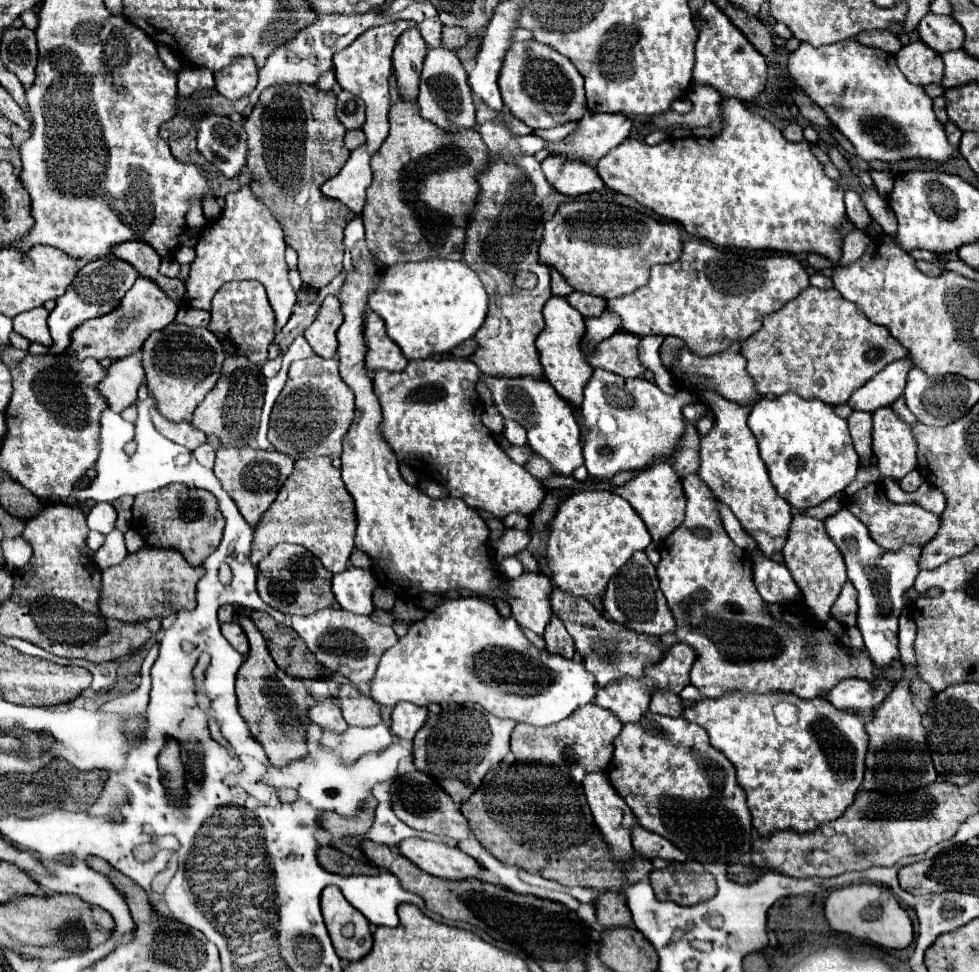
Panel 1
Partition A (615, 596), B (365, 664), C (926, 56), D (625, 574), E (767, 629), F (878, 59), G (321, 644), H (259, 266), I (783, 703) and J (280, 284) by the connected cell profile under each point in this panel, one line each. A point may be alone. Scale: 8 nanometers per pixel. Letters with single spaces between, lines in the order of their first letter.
A D
B G
C
E
F
H J
I

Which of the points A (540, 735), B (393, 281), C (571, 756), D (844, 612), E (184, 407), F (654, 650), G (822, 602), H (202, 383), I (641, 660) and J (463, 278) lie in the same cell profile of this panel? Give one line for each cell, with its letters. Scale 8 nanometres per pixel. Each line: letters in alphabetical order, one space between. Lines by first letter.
A C
B J
D
E H
F I
G

